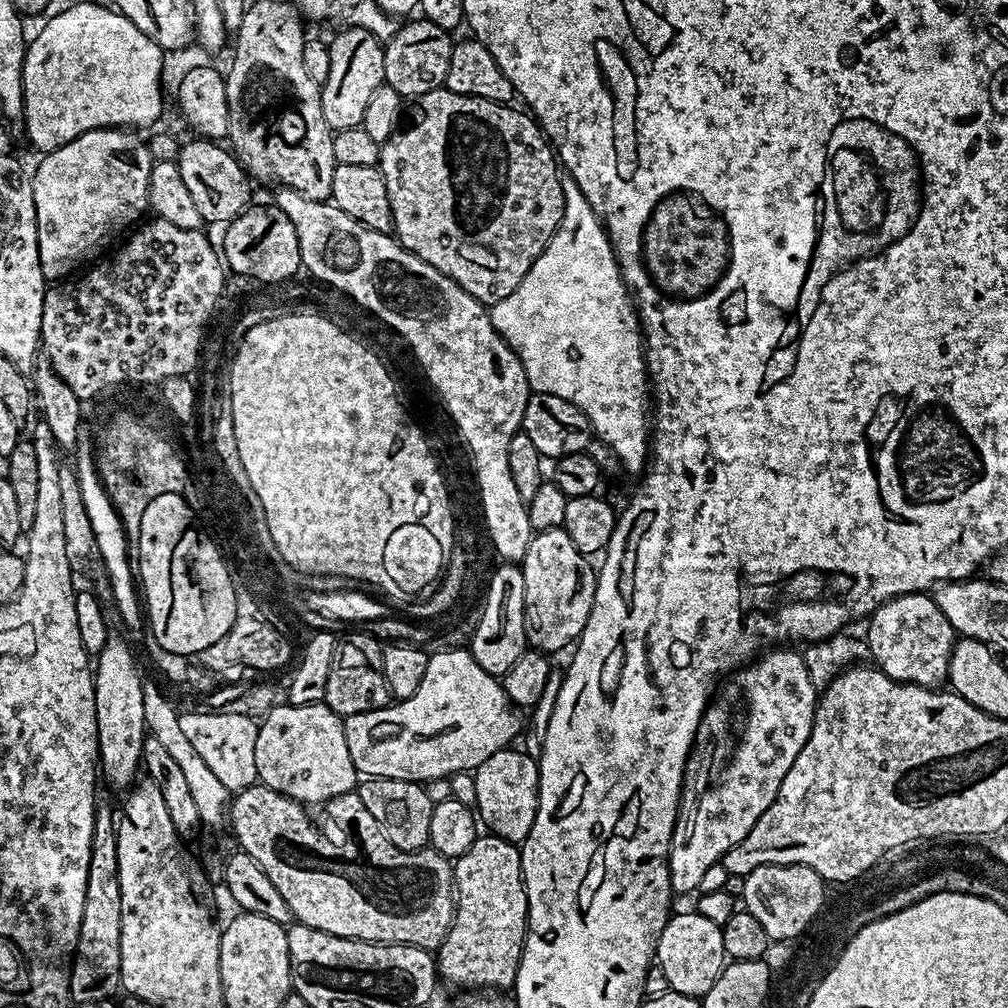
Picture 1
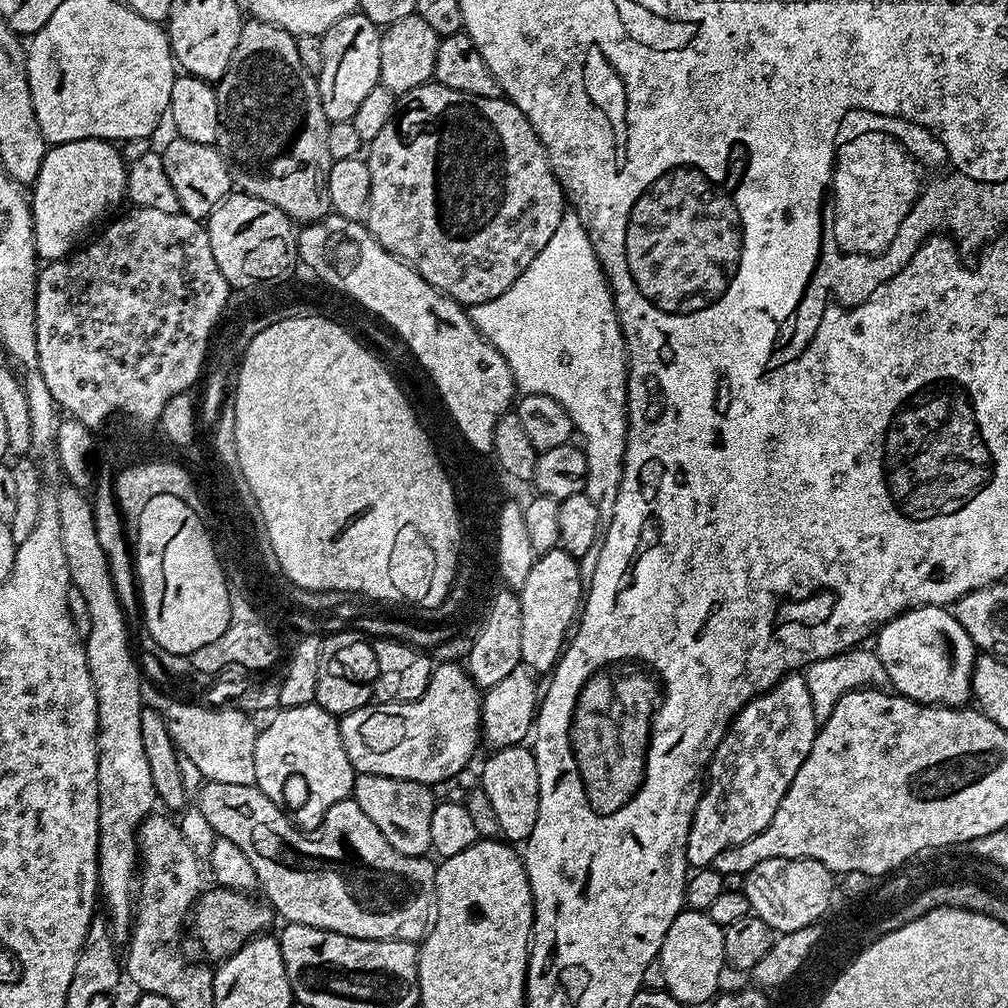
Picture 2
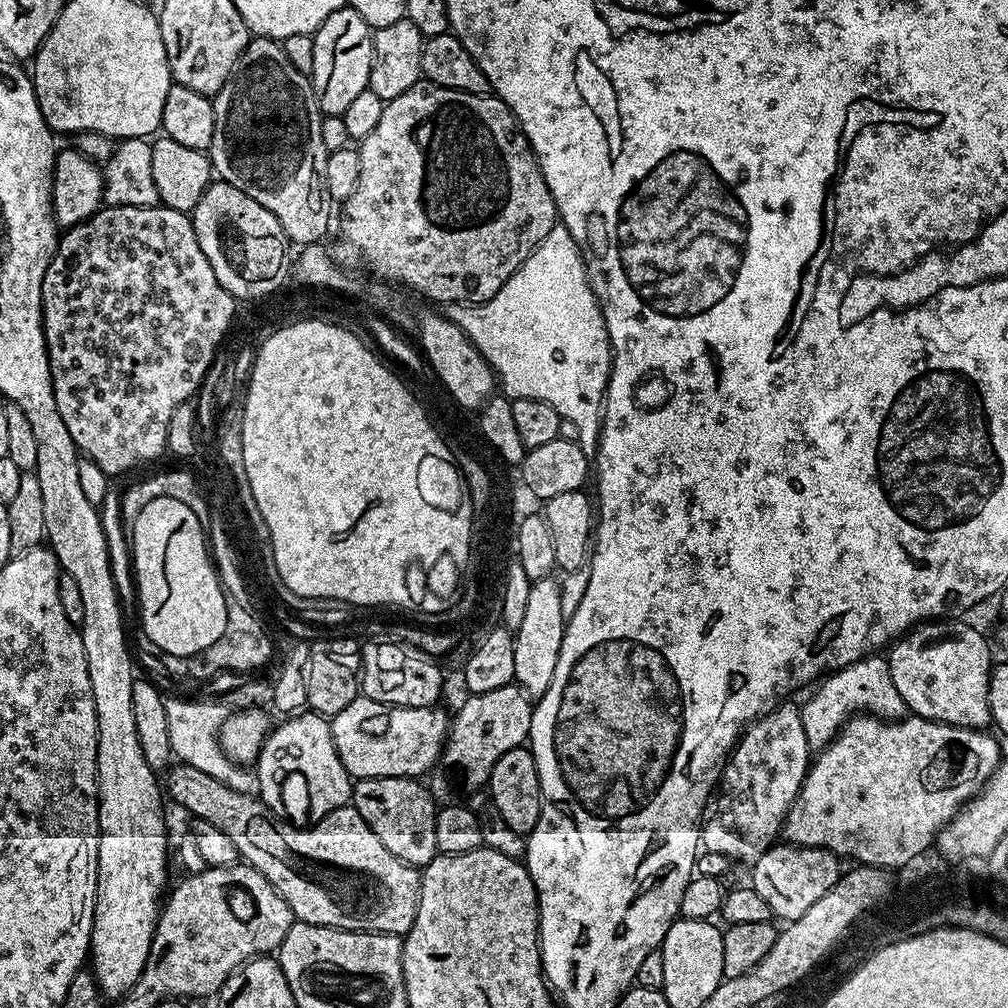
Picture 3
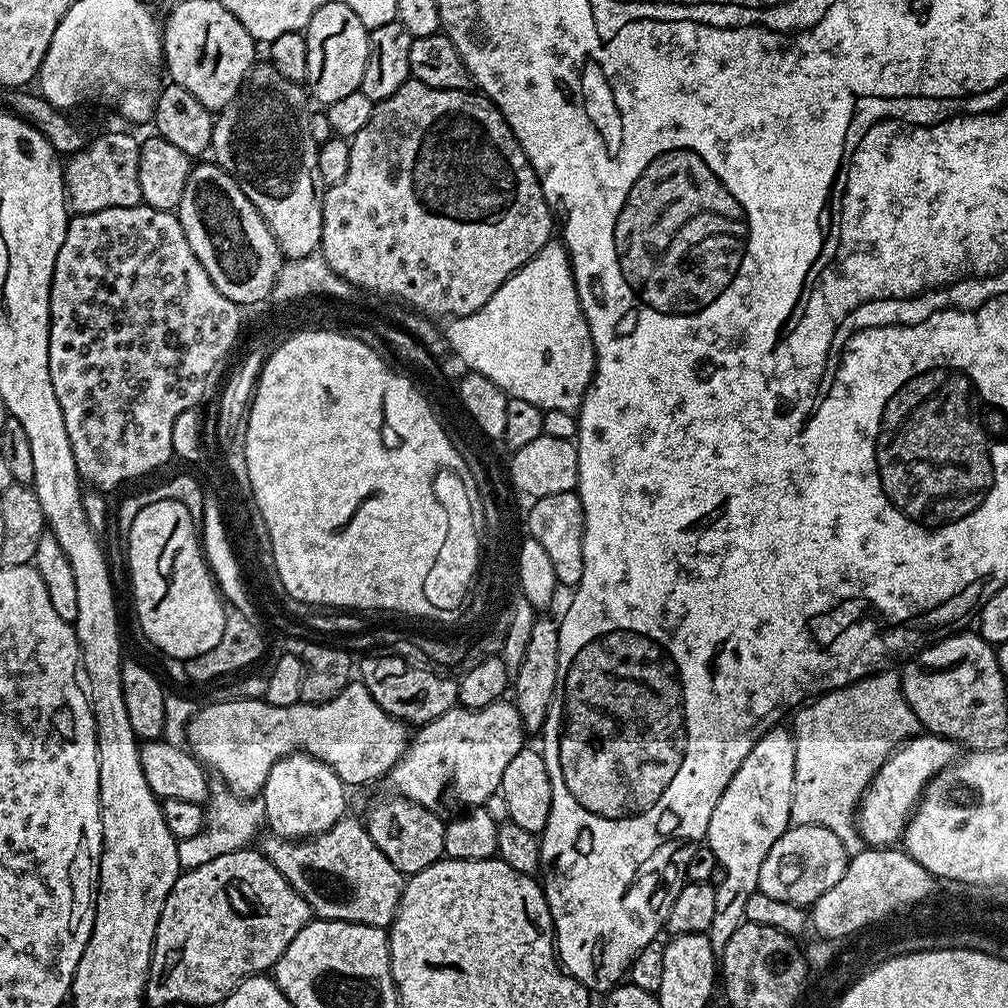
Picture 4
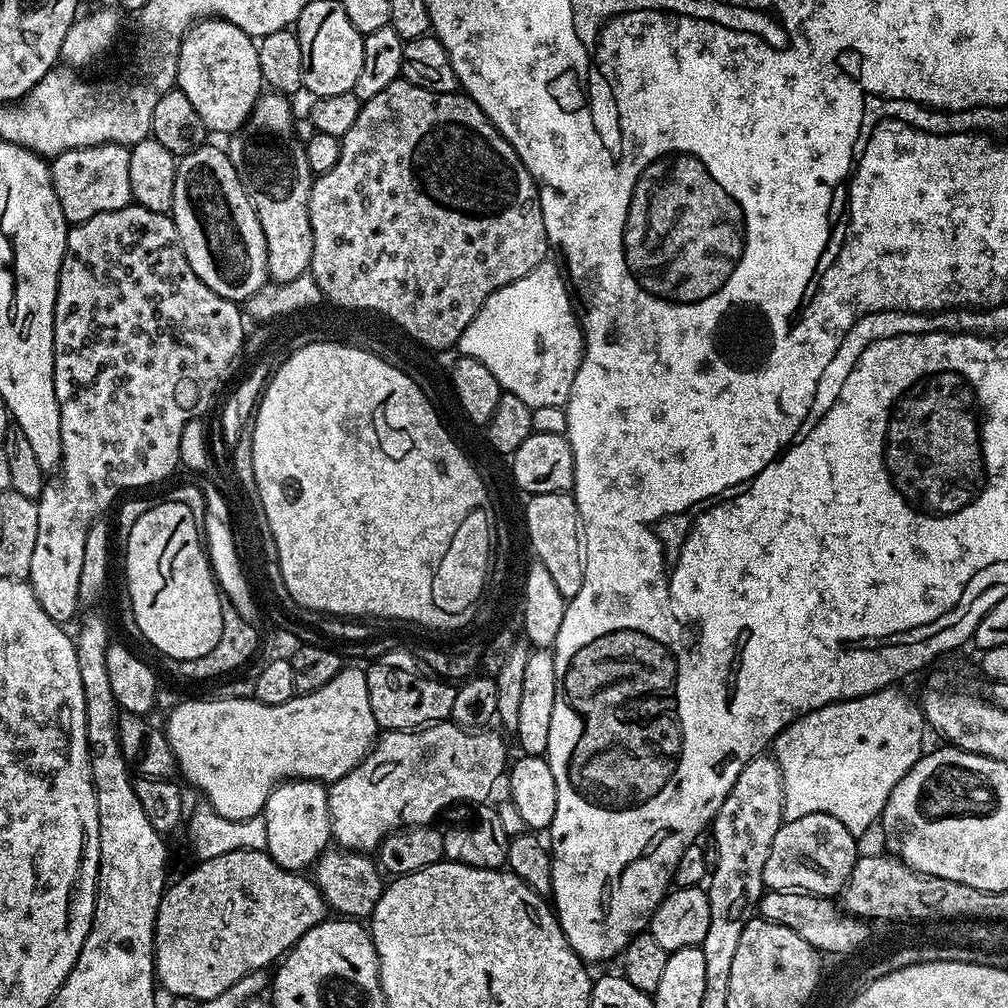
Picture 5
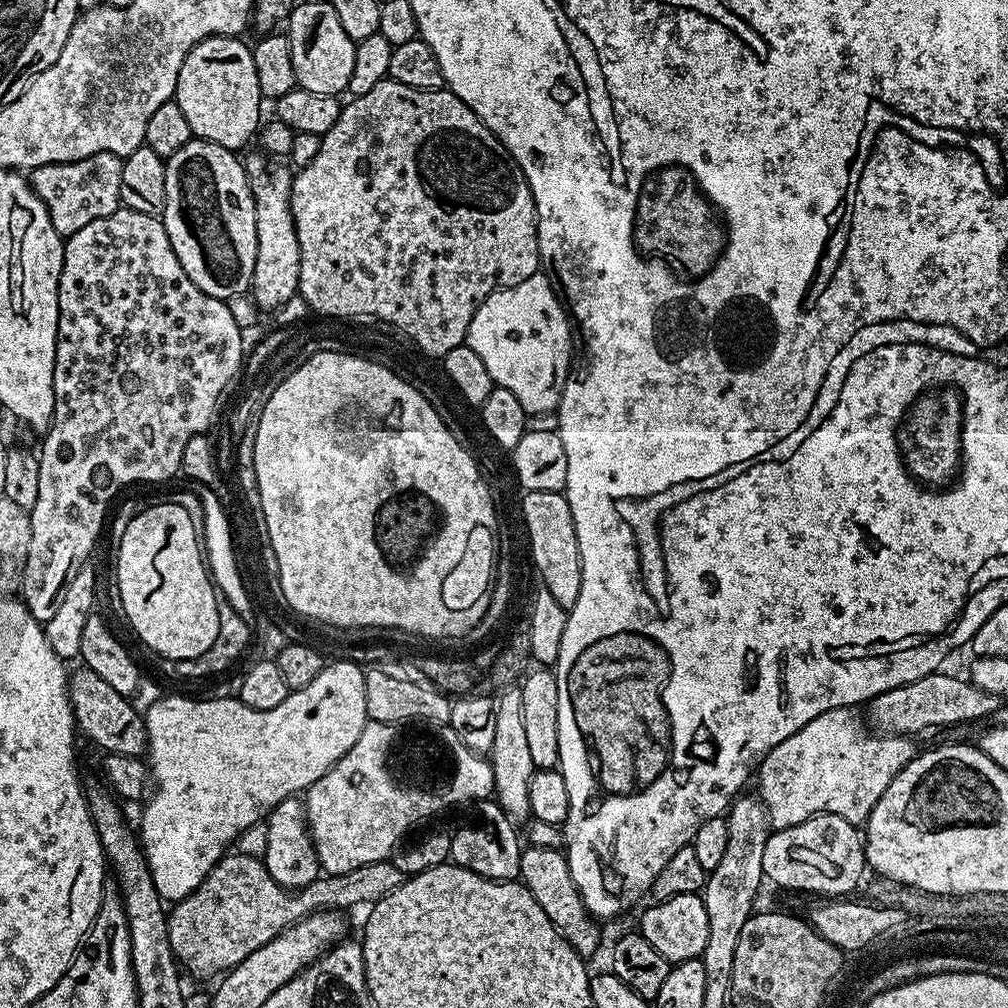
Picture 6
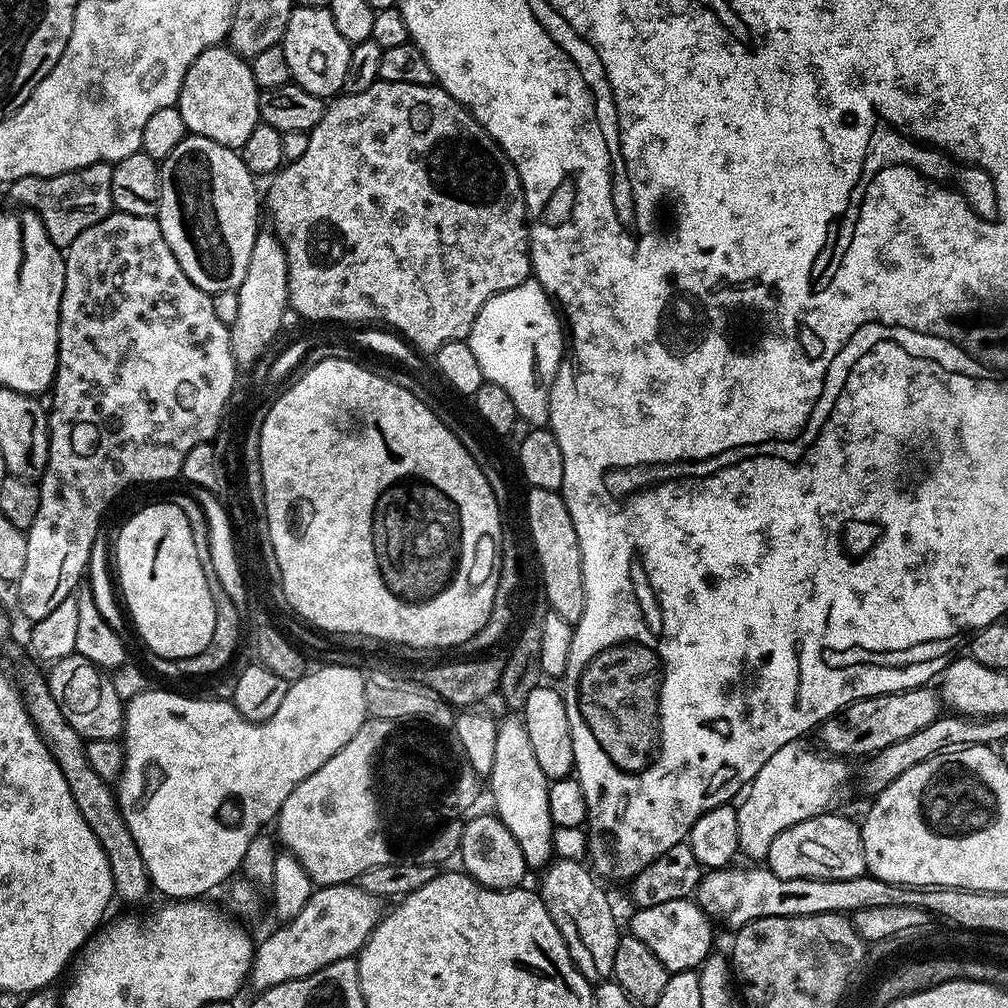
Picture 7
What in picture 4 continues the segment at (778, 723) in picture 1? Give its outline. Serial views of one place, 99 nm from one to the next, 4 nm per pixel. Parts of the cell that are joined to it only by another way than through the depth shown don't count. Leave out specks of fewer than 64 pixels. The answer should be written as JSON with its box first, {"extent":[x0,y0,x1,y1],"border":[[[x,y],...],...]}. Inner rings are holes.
{"extent":[706,726,796,950],"border":[[[777,726],[768,729],[754,742],[754,750],[742,758],[742,766],[734,770],[734,778],[722,790],[722,798],[718,798],[718,806],[714,806],[714,814],[710,814],[710,826],[706,837],[706,847],[714,854],[716,863],[726,870],[726,880],[715,887],[714,922],[710,922],[707,936],[712,947],[723,950],[726,942],[730,942],[734,930],[746,921],[746,902],[756,893],[760,886],[762,862],[766,862],[766,854],[770,854],[770,846],[782,838],[782,834],[792,824],[790,818],[790,802],[792,801],[792,787],[794,786],[794,746],[796,740],[787,727]]]}

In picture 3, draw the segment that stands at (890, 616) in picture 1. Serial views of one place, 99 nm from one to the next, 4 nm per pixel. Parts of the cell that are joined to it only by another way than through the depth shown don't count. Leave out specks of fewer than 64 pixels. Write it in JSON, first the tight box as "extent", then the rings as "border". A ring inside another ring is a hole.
{"extent":[886,622,994,729],"border":[[[924,622],[913,627],[891,645],[886,659],[890,666],[890,678],[902,694],[905,709],[923,720],[937,720],[939,724],[952,724],[955,728],[987,729],[992,724],[990,710],[990,678],[994,667],[988,640],[976,628],[960,622]]]}

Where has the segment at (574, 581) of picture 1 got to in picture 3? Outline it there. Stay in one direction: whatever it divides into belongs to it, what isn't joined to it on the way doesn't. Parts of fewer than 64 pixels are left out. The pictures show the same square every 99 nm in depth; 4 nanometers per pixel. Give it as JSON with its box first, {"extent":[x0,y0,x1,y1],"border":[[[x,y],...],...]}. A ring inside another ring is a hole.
{"extent":[514,578,566,698],"border":[[[549,578],[533,583],[522,626],[514,630],[515,683],[529,698],[539,698],[546,694],[546,690],[550,690],[550,678],[554,678],[554,666],[558,666],[558,654],[562,650],[566,608],[564,612],[564,600],[554,581],[555,579]]]}

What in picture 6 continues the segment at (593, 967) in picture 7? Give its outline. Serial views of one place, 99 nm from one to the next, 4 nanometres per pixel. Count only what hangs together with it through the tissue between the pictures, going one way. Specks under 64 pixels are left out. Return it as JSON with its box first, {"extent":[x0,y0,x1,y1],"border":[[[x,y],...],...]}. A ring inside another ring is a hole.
{"extent":[519,844,600,958],"border":[[[528,844],[520,853],[519,883],[534,894],[534,902],[546,910],[550,922],[564,936],[575,952],[582,958],[589,958],[596,952],[600,944],[599,925],[591,918],[591,915],[581,900],[581,896],[574,886],[574,878],[570,878],[570,866],[567,855],[560,848],[543,848]]]}

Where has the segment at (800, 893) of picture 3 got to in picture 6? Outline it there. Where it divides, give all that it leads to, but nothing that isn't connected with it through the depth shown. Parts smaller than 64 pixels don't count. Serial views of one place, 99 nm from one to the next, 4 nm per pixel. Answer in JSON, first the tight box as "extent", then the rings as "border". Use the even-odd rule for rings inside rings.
{"extent":[762,812,866,898],"border":[[[821,812],[806,822],[798,822],[798,826],[775,829],[766,842],[766,850],[762,850],[762,870],[765,877],[773,880],[780,888],[793,888],[796,892],[821,892],[824,898],[844,898],[860,884],[866,873],[864,858],[864,840],[858,833],[857,825],[846,822],[846,818]]]}

